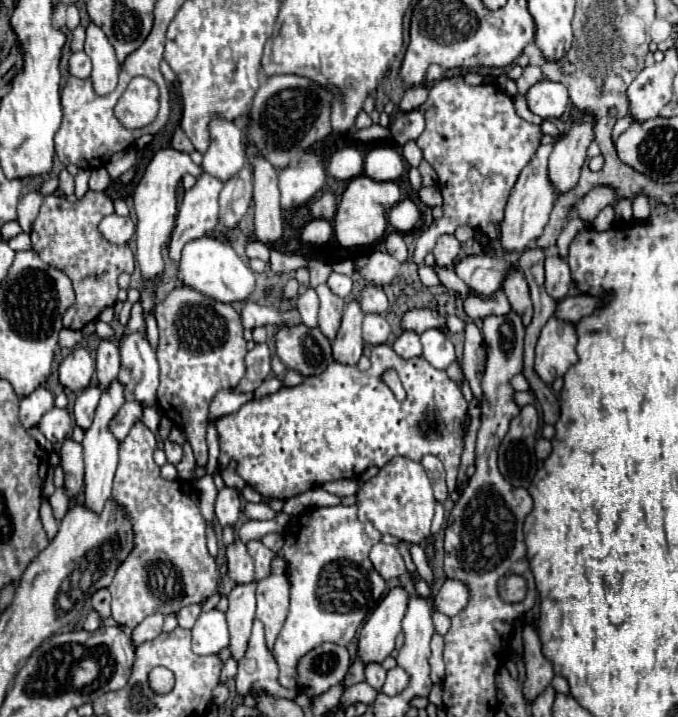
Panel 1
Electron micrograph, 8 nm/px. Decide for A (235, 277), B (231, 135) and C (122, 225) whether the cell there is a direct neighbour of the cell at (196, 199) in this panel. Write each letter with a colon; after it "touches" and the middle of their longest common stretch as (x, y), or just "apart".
A: touches (190, 241)
B: touches (213, 176)
C: apart

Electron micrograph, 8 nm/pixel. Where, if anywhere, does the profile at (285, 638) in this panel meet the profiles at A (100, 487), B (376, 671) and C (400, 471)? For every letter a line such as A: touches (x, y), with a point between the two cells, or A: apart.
A: apart
B: apart
C: touches (367, 521)

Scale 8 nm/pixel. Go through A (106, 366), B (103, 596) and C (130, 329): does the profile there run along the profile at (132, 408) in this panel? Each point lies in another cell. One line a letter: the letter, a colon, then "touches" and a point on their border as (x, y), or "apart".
A: apart
B: apart
C: touches (135, 401)

